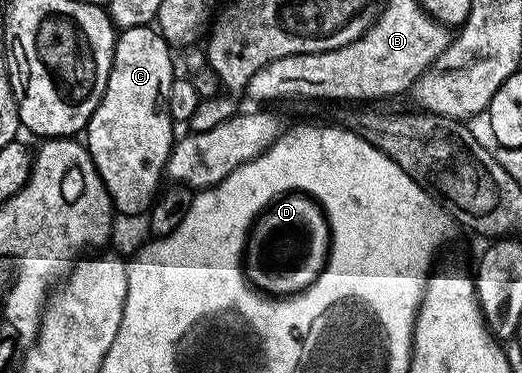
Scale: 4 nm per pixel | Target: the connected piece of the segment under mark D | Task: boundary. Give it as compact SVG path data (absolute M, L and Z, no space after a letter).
M281 188L281 192L273 192L273 196L249 216L249 224L245 224L245 232L241 232L241 248L237 248L237 272L241 272L241 264L245 264L245 272L261 284L261 288L249 288L249 292L263 296L269 304L285 304L288 300L301 300L305 292L313 292L313 288L321 284L321 276L333 268L333 252L337 252L337 228L333 228L329 204L325 204L317 192L309 192L309 188Z

